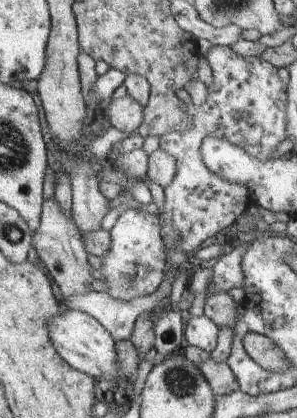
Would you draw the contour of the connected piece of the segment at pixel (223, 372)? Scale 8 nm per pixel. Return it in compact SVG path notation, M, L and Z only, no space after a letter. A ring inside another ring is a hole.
M208 358L194 365L202 372L215 396L225 396L240 391L238 380L227 362L217 362Z

